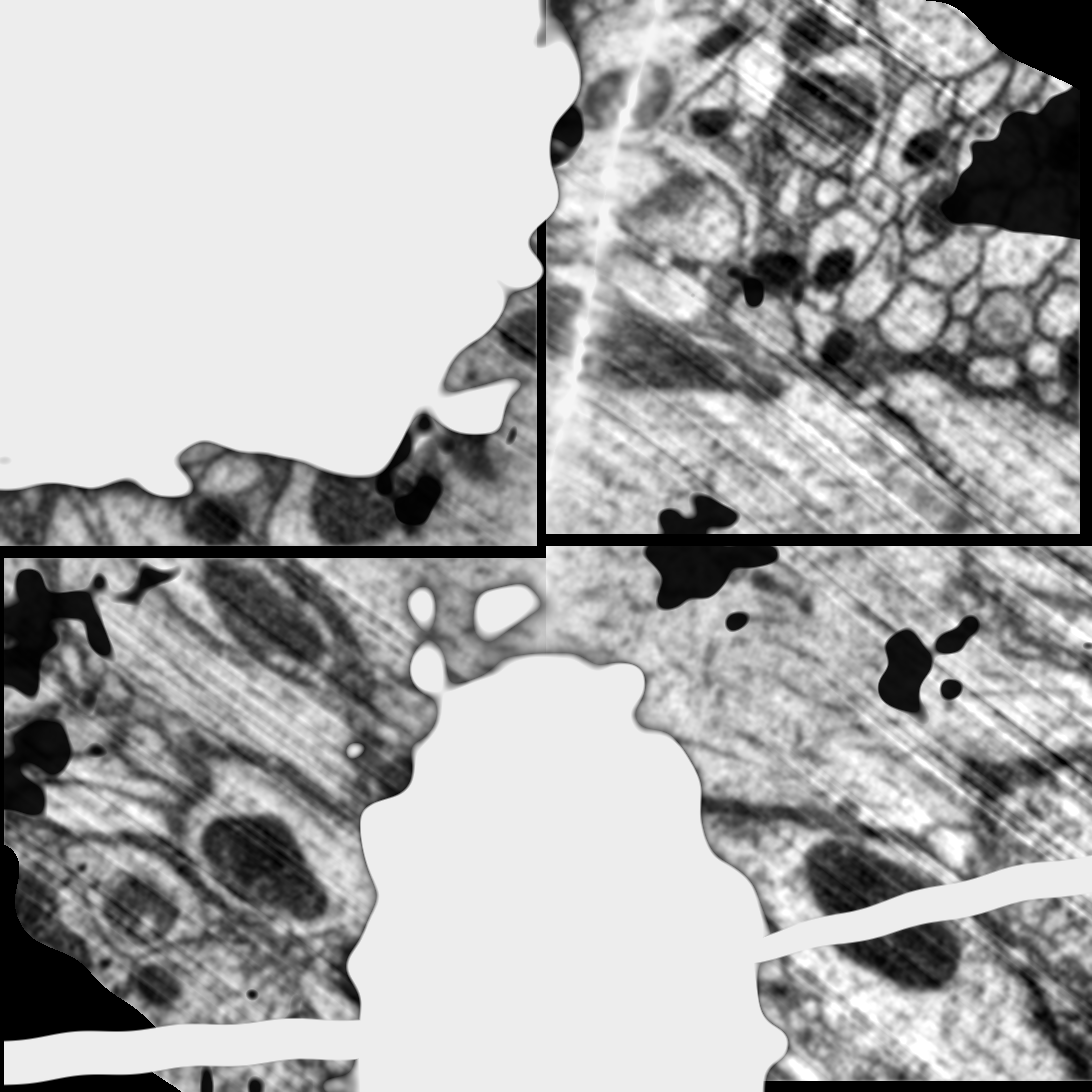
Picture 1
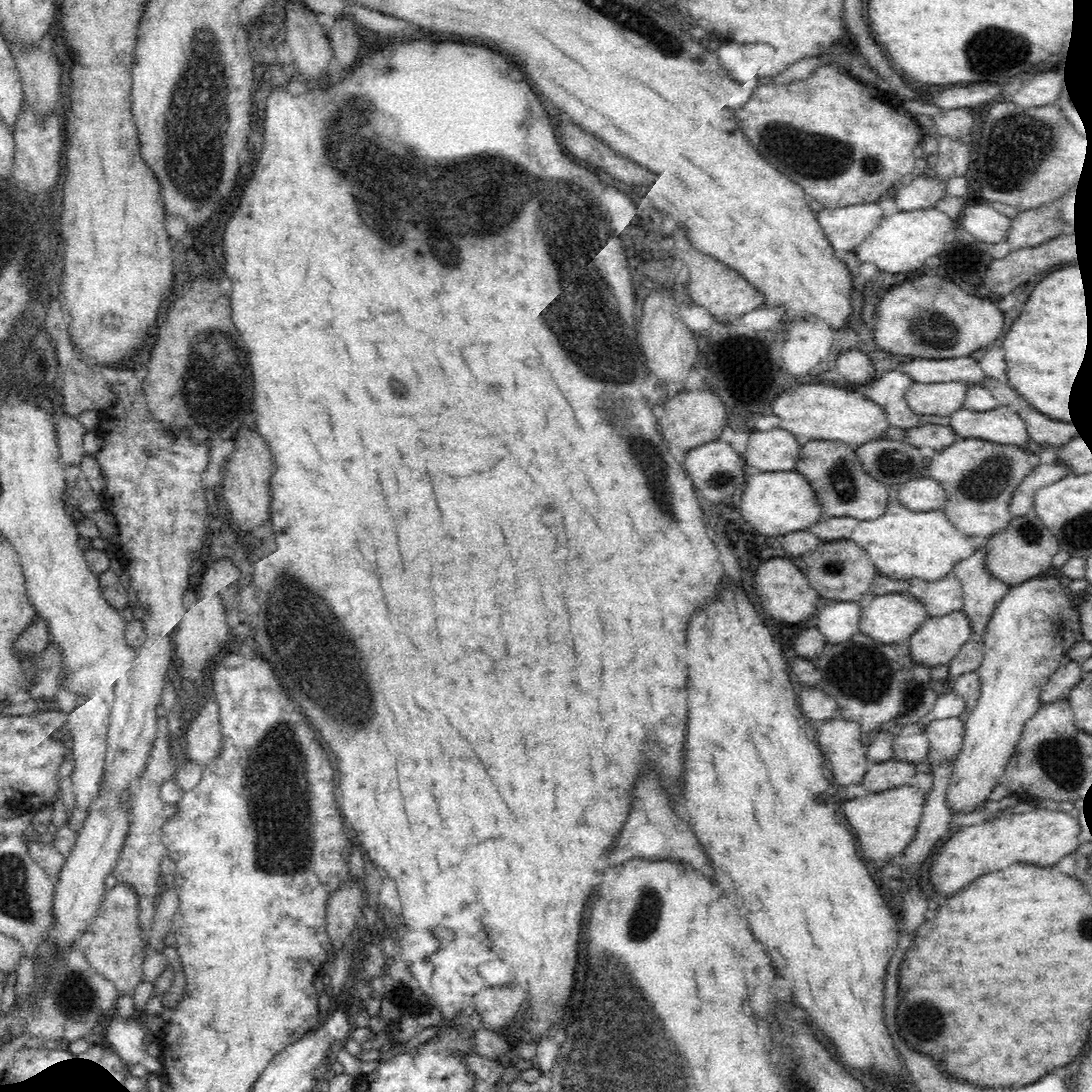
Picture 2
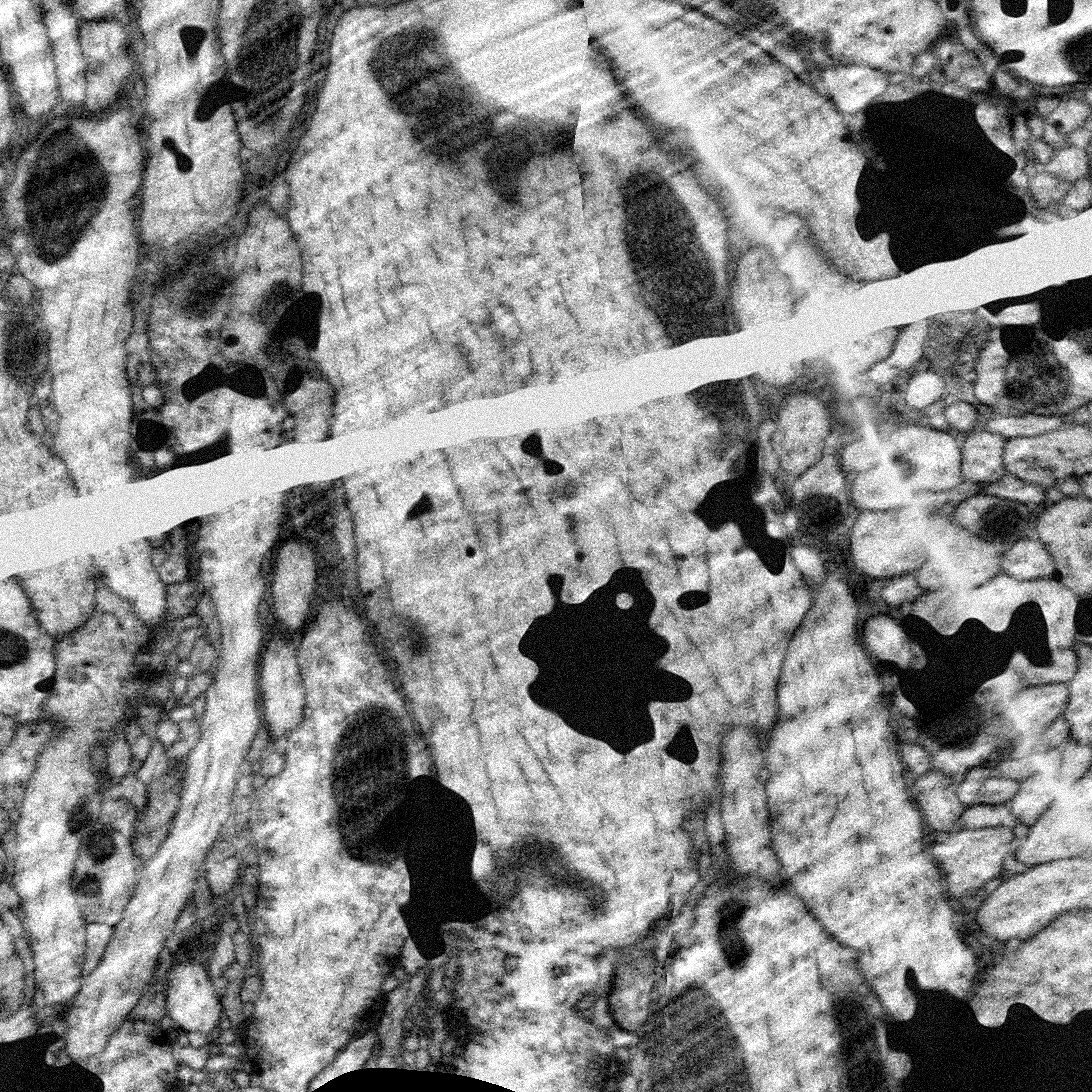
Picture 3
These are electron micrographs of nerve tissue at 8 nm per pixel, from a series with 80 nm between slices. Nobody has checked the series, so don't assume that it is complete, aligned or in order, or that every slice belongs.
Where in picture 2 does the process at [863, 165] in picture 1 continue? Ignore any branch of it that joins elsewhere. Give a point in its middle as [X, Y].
[967, 370]

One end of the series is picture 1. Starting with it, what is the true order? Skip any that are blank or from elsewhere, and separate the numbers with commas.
1, 3, 2

